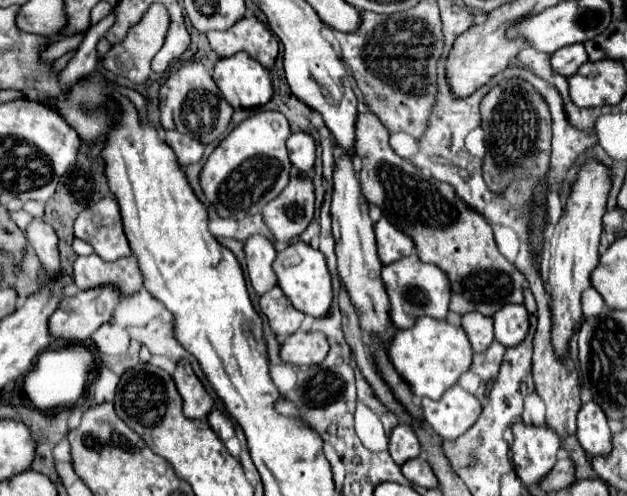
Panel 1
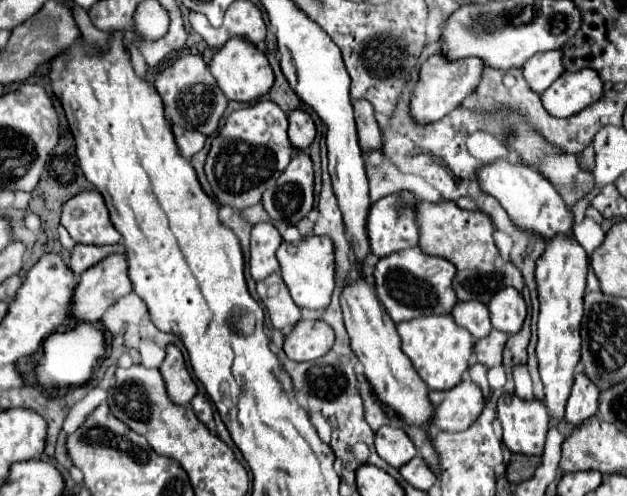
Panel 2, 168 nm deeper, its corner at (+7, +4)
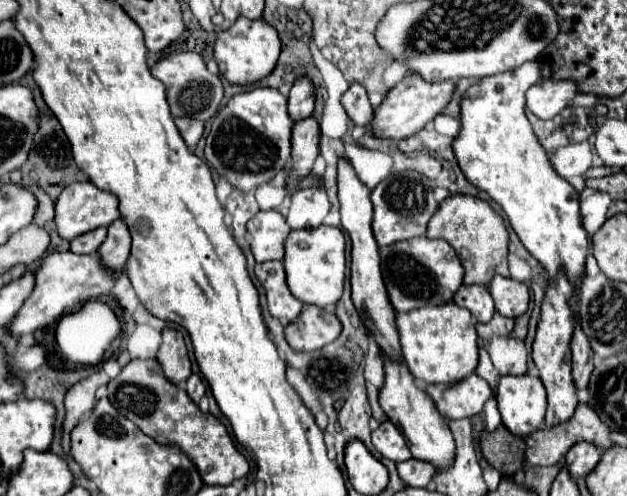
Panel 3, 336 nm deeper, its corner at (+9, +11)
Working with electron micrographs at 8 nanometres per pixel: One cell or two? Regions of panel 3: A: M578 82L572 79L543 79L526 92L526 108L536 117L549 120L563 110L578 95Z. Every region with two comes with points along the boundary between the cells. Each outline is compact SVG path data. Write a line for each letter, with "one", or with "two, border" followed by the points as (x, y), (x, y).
A: one

